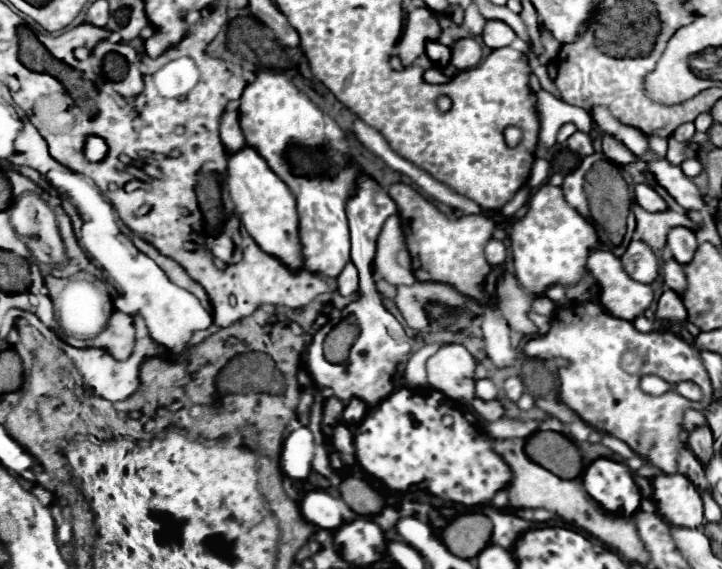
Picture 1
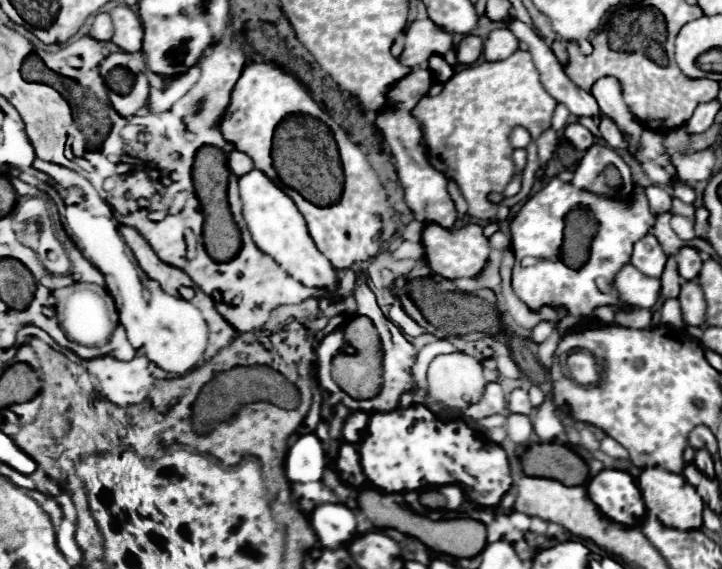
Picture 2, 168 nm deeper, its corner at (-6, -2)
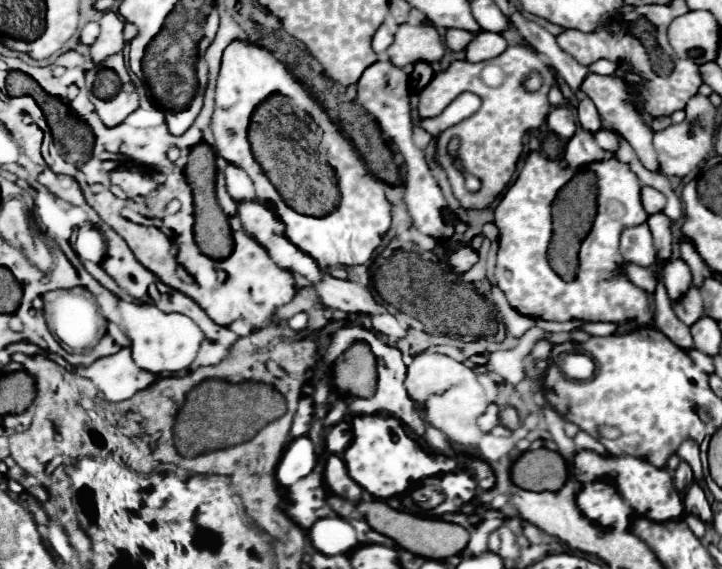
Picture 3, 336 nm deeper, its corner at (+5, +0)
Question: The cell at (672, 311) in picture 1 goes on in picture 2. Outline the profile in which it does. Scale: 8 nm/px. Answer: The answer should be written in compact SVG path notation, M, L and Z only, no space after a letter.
M674 257L668 259L666 269L664 269L664 275L660 277L660 281L662 281L662 291L660 291L662 301L666 301L666 299L676 299L678 293L680 293L680 283L682 283L682 279L680 279L680 273L678 273L678 267L676 267Z

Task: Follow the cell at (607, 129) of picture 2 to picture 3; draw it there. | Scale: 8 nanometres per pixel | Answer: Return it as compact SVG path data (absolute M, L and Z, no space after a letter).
M583 97L577 107L577 117L579 125L587 131L599 131L601 129L601 119L597 119L597 109L593 107L593 101L589 97Z

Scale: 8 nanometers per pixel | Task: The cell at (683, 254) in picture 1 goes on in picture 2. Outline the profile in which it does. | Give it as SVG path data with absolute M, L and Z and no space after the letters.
M682 247L676 255L676 261L678 261L678 271L684 279L694 279L696 273L700 273L700 265L702 265L702 259L700 259L700 253L698 249L694 247Z

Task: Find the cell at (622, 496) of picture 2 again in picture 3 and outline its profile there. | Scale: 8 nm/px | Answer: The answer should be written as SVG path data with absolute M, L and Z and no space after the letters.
M593 481L577 495L577 505L583 515L593 523L611 527L615 521L627 521L631 509L623 503L613 485L605 481Z

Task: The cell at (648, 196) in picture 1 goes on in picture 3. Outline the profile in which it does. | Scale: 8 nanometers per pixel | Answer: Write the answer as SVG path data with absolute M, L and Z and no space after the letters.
M643 187L641 189L641 199L643 199L643 207L649 215L663 211L665 207L665 195L653 187Z

